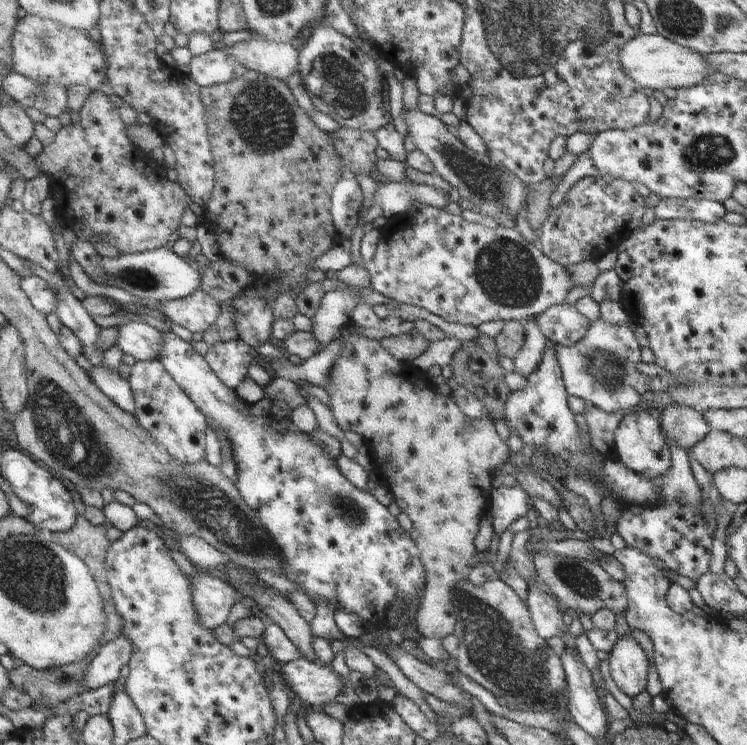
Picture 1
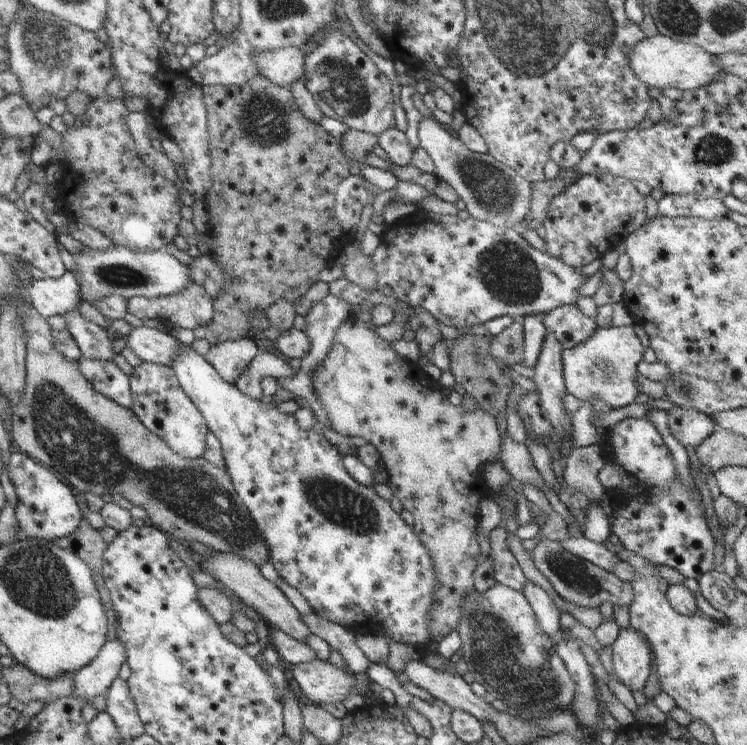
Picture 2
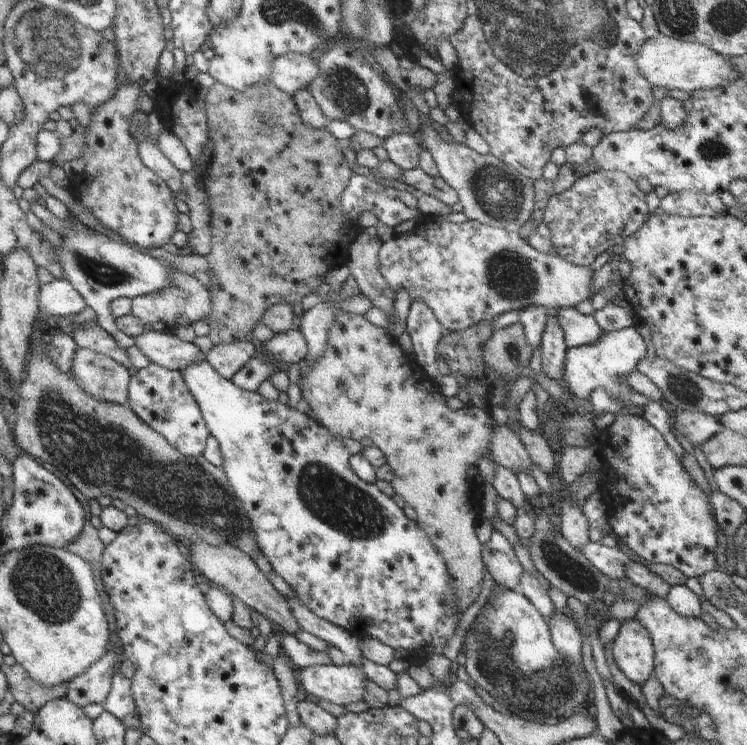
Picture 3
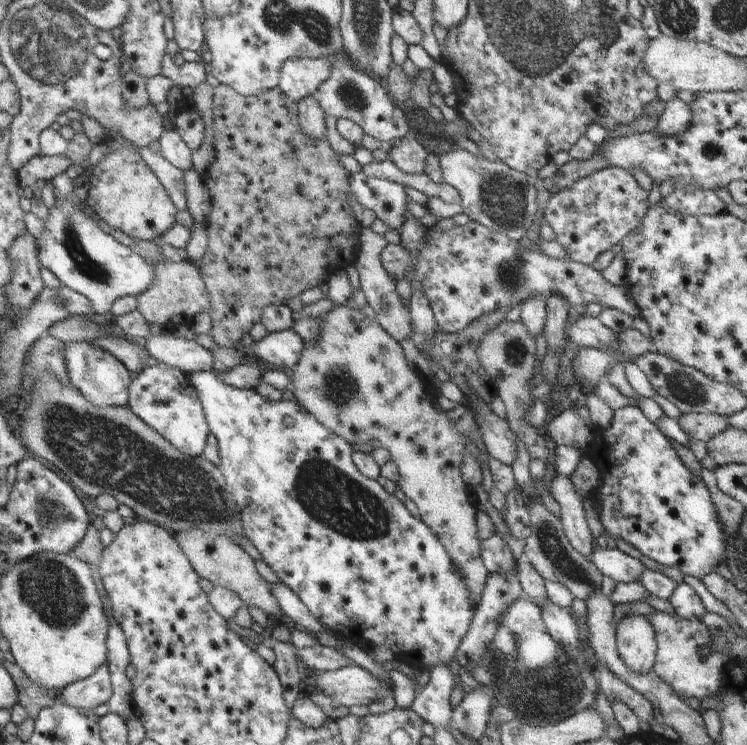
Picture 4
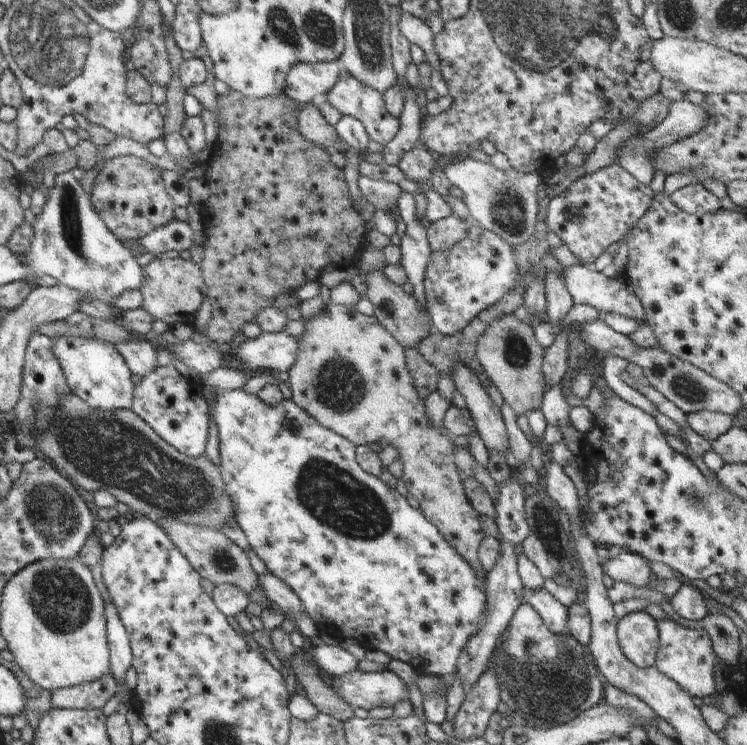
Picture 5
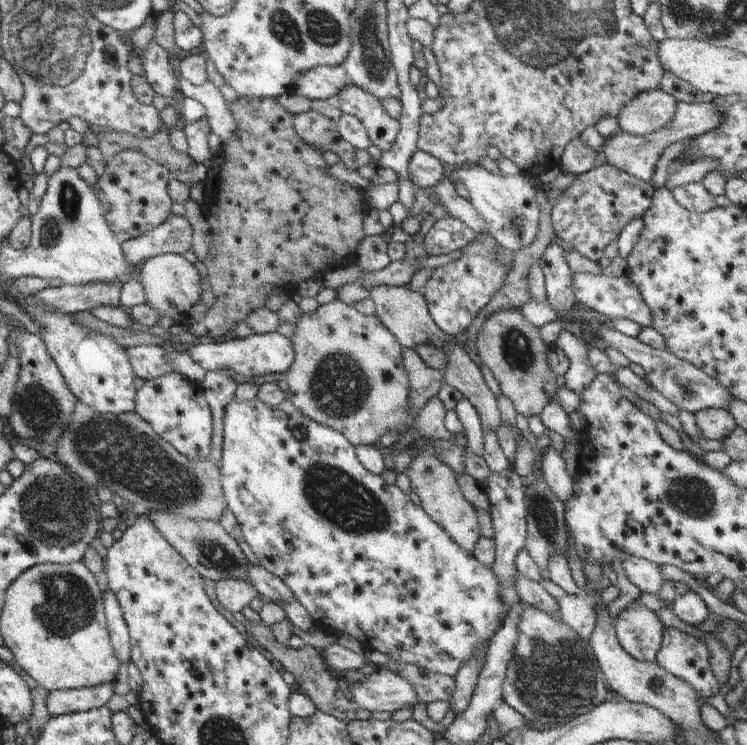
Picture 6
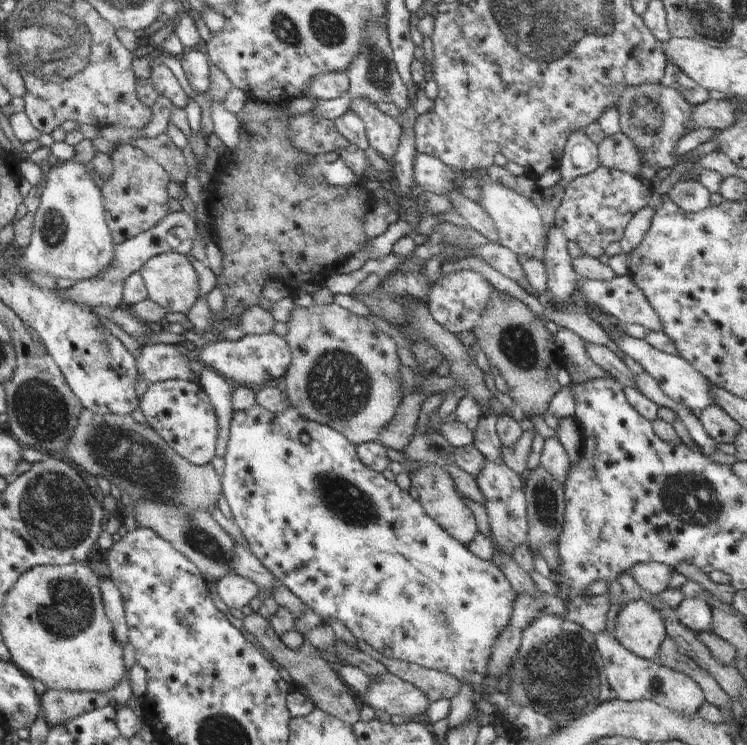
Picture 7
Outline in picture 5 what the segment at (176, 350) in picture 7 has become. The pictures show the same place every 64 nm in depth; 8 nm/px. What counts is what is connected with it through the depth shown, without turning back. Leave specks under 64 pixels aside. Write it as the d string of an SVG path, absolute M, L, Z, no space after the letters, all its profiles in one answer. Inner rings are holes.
M142 339L138 342L132 340L124 342L124 344L114 344L113 348L124 360L132 375L144 377L148 372L158 367L158 364L156 364L158 350Z

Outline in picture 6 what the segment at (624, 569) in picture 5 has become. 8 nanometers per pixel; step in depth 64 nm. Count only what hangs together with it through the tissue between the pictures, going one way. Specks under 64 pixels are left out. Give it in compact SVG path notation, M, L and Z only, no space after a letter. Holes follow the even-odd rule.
M634 556L622 557L622 569L630 582L642 593L656 595L663 584L660 568L655 563Z

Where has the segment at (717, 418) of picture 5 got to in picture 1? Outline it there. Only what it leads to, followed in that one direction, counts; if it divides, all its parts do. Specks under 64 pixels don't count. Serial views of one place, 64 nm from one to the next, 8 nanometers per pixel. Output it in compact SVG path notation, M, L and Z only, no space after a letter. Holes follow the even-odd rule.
M676 403L661 410L660 426L668 440L684 450L696 446L712 430L702 413Z

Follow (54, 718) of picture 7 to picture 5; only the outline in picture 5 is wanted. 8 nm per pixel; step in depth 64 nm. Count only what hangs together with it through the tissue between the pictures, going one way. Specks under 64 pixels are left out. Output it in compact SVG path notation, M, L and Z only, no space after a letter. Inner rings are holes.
M110 673L100 679L59 689L52 692L51 702L54 709L81 708L102 709L115 696L117 687Z

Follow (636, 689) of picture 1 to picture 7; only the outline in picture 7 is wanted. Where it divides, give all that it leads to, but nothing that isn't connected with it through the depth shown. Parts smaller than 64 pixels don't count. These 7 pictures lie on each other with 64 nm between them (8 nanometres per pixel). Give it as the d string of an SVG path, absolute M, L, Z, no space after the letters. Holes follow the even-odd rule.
M643 599L622 605L616 618L616 640L631 654L653 661L667 631L660 612Z

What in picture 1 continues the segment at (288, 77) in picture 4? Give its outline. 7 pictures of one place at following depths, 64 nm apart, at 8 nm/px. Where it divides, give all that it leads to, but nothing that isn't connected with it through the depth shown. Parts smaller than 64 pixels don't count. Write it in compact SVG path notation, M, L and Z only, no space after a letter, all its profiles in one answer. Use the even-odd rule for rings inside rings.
M247 39L224 50L248 70L286 82L292 72L299 72L296 44Z

